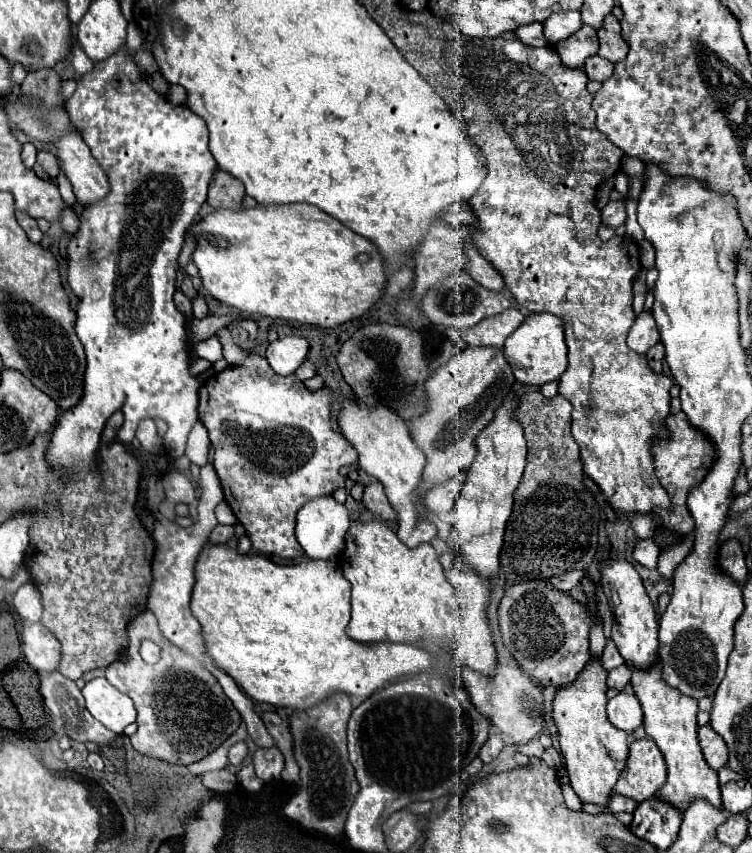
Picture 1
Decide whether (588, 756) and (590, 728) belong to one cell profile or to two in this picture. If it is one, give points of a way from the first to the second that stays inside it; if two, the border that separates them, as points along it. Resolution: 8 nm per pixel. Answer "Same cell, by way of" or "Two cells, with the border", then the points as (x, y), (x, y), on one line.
Same cell, by way of (581, 745), (588, 739)

